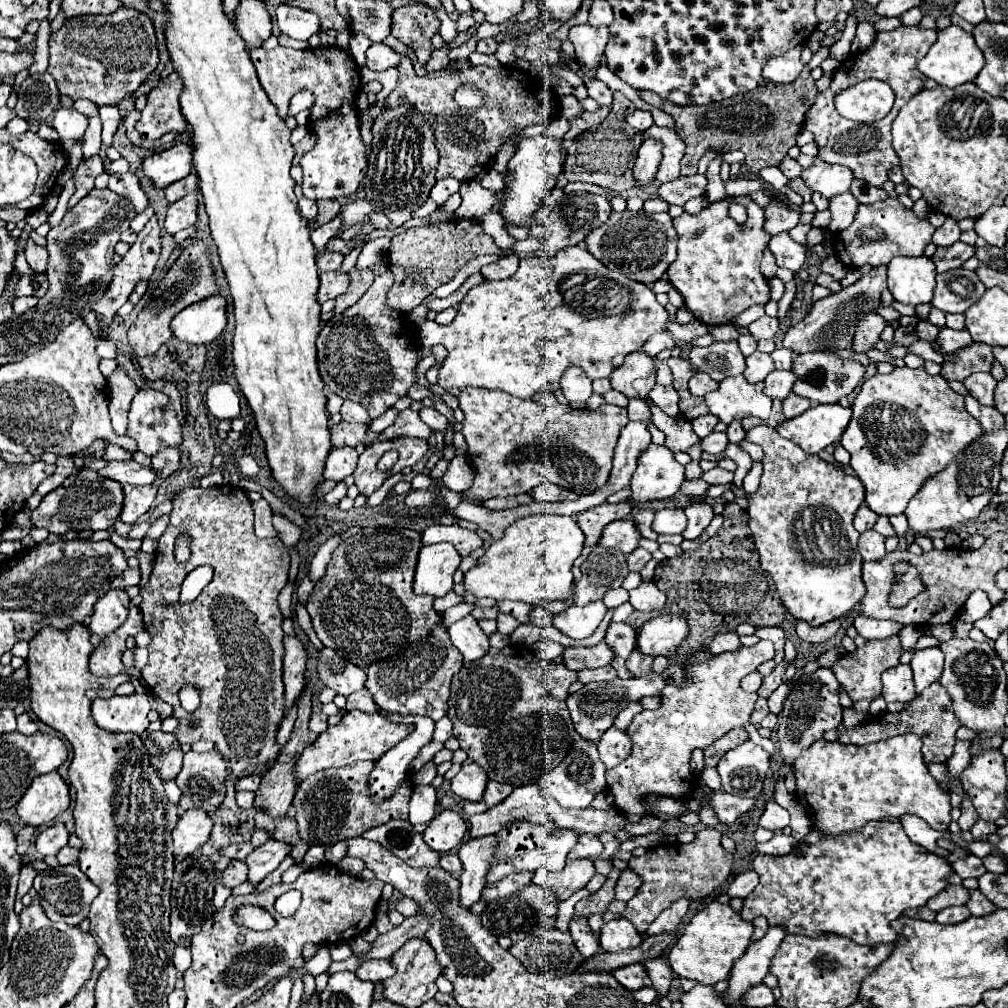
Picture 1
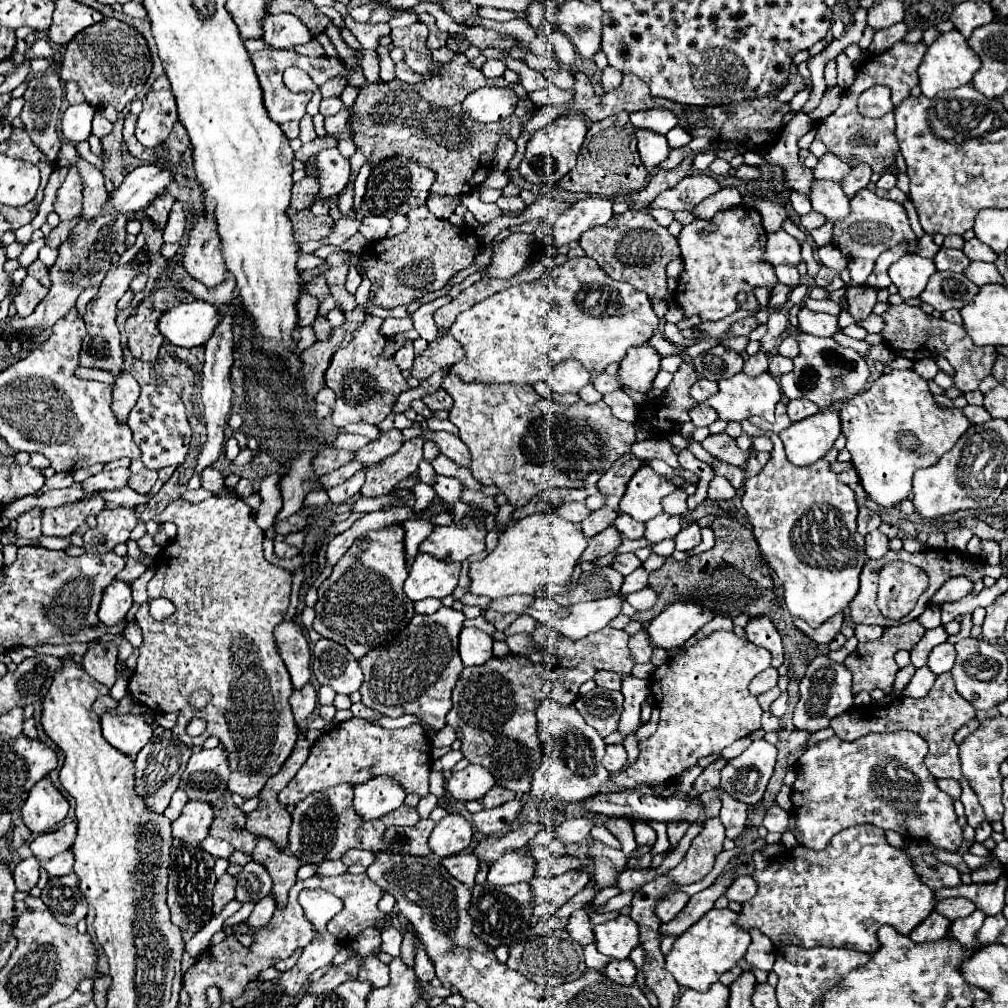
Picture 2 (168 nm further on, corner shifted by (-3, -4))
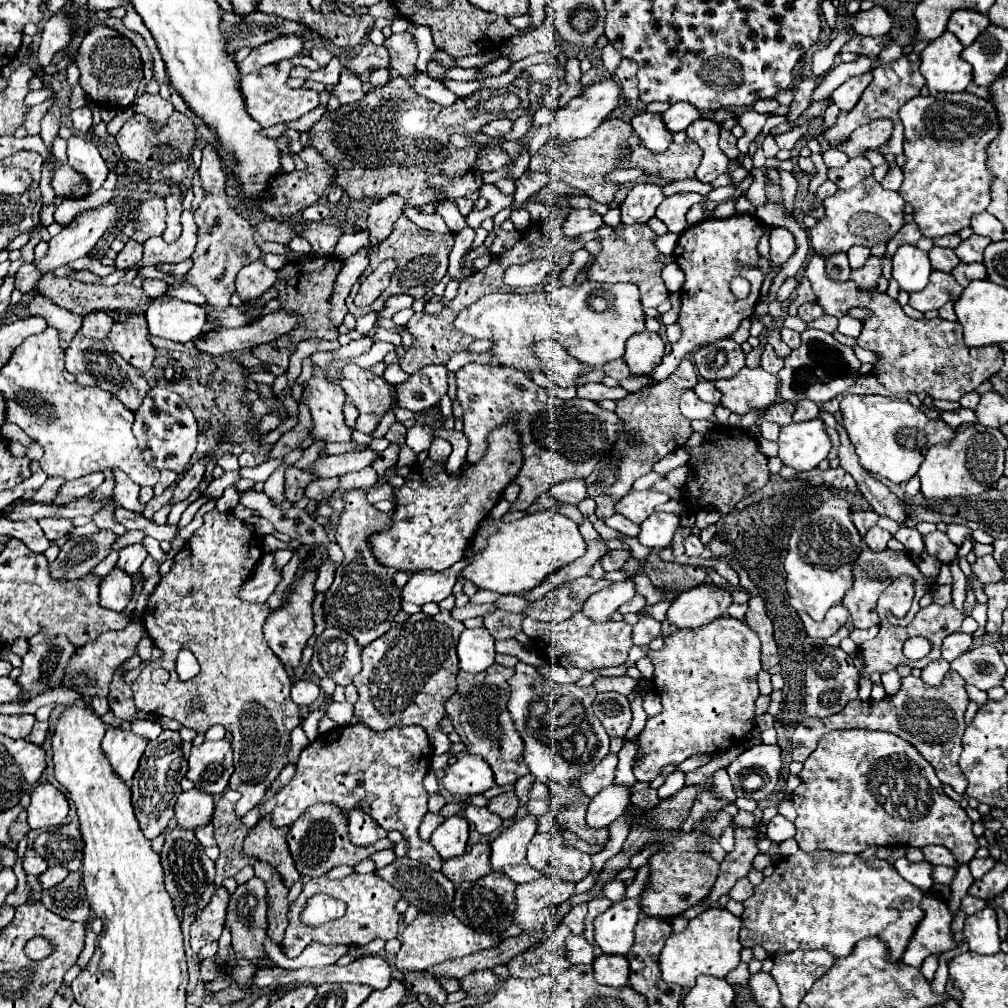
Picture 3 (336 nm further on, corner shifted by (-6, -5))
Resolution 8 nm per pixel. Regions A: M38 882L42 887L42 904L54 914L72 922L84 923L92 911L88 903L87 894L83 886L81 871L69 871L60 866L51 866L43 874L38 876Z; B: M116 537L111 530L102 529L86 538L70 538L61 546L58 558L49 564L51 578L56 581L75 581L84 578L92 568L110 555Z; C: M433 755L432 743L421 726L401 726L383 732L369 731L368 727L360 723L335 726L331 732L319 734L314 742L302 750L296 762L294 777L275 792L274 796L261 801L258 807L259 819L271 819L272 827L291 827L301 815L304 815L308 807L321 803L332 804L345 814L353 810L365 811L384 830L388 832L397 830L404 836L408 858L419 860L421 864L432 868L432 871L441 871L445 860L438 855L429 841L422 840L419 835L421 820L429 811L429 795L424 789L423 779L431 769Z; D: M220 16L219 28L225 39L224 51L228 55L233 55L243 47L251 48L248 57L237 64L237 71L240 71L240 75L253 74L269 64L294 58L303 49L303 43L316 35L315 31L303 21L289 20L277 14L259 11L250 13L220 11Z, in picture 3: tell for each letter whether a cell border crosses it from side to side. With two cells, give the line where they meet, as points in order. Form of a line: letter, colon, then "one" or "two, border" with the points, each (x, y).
A: two, border (69, 871), (62, 881), (43, 891)
B: one
C: one
D: two, border (303, 42), (295, 35), (282, 35), (251, 49)

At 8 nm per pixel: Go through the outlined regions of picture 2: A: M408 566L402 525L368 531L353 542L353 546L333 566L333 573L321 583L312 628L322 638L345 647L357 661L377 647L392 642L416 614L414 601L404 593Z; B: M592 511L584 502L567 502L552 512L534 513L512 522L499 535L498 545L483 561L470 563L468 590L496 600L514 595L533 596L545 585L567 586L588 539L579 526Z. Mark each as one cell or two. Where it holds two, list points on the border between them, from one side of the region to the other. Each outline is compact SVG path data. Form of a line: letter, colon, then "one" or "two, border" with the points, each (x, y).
A: one
B: two, border (552, 511), (565, 519), (578, 525)

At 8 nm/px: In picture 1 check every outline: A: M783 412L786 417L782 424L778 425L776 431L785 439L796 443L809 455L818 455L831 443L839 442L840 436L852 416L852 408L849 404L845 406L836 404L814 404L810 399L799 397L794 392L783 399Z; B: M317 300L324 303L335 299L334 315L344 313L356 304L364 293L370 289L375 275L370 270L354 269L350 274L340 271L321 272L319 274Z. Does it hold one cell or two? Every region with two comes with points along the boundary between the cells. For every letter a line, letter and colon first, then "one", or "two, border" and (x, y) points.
A: two, border (814, 404), (799, 415), (786, 419)
B: two, border (349, 274), (349, 285), (335, 299)

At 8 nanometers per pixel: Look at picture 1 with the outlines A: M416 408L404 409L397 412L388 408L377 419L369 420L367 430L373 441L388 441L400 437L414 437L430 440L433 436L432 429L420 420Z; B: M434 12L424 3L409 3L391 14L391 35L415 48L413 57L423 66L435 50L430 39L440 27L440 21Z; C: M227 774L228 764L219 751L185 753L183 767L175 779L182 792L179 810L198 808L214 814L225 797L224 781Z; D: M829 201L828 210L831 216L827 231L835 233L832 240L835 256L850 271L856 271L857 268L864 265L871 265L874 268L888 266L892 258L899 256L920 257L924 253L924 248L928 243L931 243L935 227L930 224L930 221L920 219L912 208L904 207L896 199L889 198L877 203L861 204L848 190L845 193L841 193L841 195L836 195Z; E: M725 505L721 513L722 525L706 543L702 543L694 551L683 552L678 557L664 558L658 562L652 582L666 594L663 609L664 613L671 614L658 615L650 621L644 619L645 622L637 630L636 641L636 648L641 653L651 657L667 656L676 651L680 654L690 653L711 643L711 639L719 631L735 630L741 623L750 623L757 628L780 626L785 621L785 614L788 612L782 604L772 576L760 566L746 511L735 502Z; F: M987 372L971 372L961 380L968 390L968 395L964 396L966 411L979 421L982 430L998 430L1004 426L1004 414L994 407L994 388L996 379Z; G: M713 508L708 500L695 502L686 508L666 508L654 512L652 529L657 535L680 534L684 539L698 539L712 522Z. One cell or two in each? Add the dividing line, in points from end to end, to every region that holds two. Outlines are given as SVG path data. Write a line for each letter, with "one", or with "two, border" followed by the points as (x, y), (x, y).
A: two, border (398, 412), (395, 419), (388, 426), (373, 435)
B: one
C: one
D: two, border (860, 203), (855, 211), (853, 220), (835, 234)
E: two, border (671, 614), (680, 615), (689, 627), (688, 634), (677, 646), (677, 650)
F: two, border (969, 393), (981, 404), (992, 406)
G: two, border (683, 508), (682, 510), (687, 522), (681, 533)

